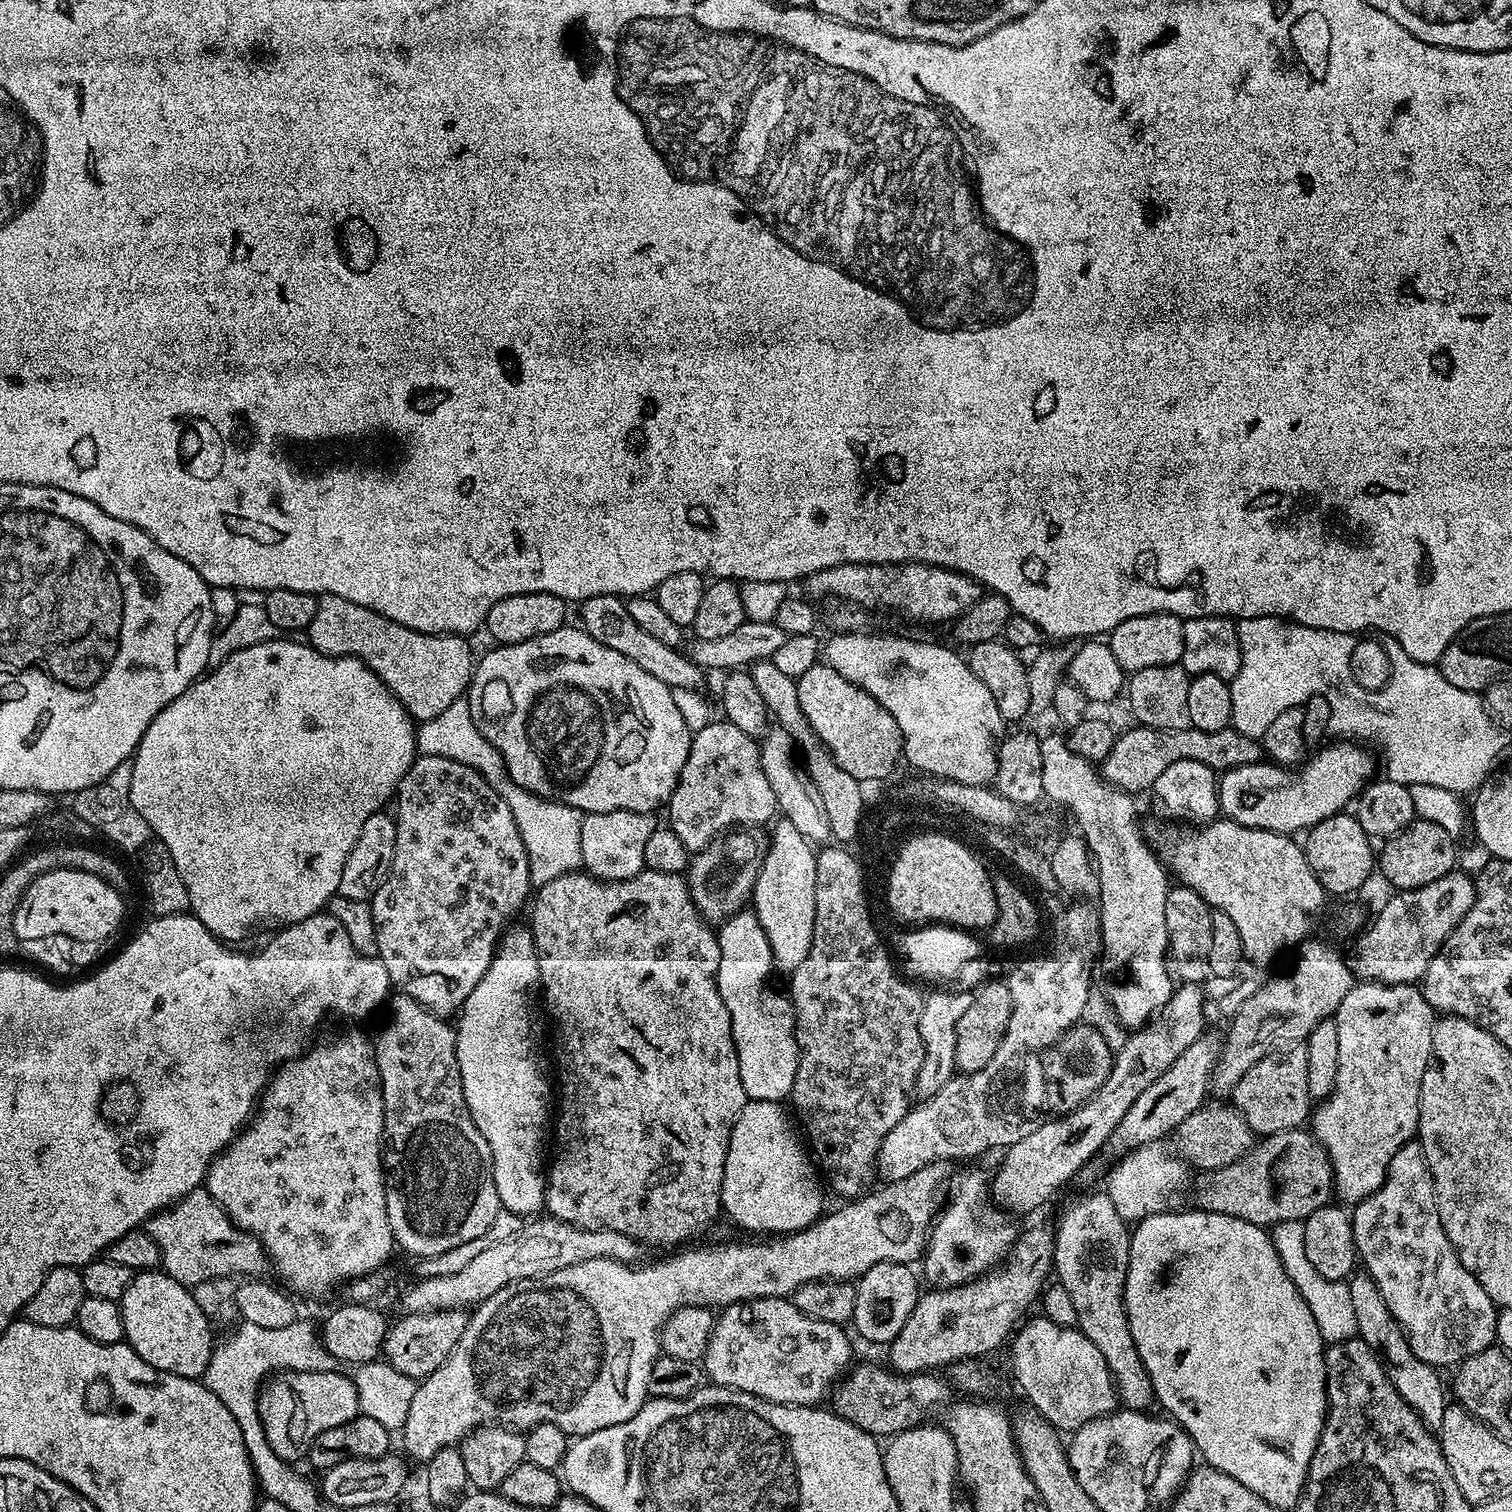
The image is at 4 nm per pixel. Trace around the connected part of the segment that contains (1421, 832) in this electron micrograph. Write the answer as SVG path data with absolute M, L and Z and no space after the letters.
M1417 818L1396 836L1383 841L1384 849L1378 852L1379 875L1381 872L1393 884L1393 889L1402 892L1418 886L1430 886L1430 882L1438 882L1438 878L1457 867L1456 843L1449 832L1442 830L1442 826L1434 826L1434 822Z

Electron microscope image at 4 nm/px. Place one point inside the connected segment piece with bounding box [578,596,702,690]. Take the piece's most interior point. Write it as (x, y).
(607, 619)

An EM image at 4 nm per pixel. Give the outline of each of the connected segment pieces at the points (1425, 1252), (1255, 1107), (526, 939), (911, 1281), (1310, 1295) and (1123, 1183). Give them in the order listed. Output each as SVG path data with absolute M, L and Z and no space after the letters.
M1413 1138L1390 1158L1390 1166L1382 1186L1351 1209L1352 1229L1356 1243L1356 1255L1363 1271L1378 1286L1382 1302L1394 1314L1398 1326L1410 1342L1410 1350L1422 1362L1437 1370L1444 1370L1447 1364L1459 1365L1468 1356L1496 1344L1496 1318L1498 1305L1482 1290L1478 1278L1462 1266L1456 1247L1446 1238L1442 1222L1438 1218L1438 1206L1434 1194L1434 1182L1424 1157L1419 1139Z
M1297 1042L1266 1054L1266 1058L1254 1062L1254 1066L1242 1074L1238 1086L1232 1091L1231 1103L1244 1115L1257 1137L1301 1127L1309 1119L1314 1101L1306 1086L1307 1049L1307 1043Z
M513 923L504 929L503 936L500 937L499 944L496 945L496 955L493 956L490 966L486 970L486 974L482 978L482 982L478 982L478 986L474 986L474 990L470 994L470 998L466 998L466 1002L460 1007L458 1019L455 1021L456 1029L456 1057L458 1058L458 1070L462 1078L462 1086L464 1087L464 1097L466 1098L466 1106L472 1115L474 1126L478 1126L478 1130L482 1134L482 1138L486 1138L486 1146L490 1146L490 1158L492 1159L492 1173L494 1174L494 1186L498 1190L498 1198L502 1205L503 1211L513 1212L525 1218L532 1218L537 1215L536 1212L545 1207L544 1190L546 1187L546 1152L544 1156L544 1135L550 1132L550 1112L548 1116L548 1107L554 1104L554 1084L548 1081L548 1072L544 1069L544 1056L540 1051L544 1048L544 1028L540 1025L540 1012L542 1016L542 1008L528 991L539 985L540 975L538 974L538 958L534 950L534 938L532 937L531 927Z
M878 1262L874 1266L870 1266L870 1270L866 1270L859 1278L855 1281L856 1286L856 1297L854 1298L854 1314L850 1321L851 1327L856 1327L856 1332L864 1340L869 1340L872 1344L884 1344L883 1346L891 1345L894 1337L900 1333L902 1326L906 1326L906 1318L910 1318L910 1310L914 1310L917 1300L920 1299L922 1295L922 1287L920 1288L921 1281L918 1279L916 1281L916 1276L912 1273L913 1269L906 1264L899 1264L898 1262Z
M1299 1220L1282 1222L1275 1225L1270 1232L1274 1246L1278 1250L1278 1258L1282 1258L1282 1266L1286 1274L1290 1274L1290 1282L1306 1298L1306 1306L1310 1306L1310 1314L1314 1314L1314 1322L1318 1322L1318 1330L1322 1334L1325 1345L1337 1344L1343 1340L1353 1339L1358 1333L1358 1317L1354 1315L1354 1305L1350 1302L1350 1290L1347 1283L1322 1278L1304 1253L1304 1226Z
M1163 1143L1143 1144L1140 1148L1131 1149L1119 1157L1108 1176L1106 1191L1114 1210L1118 1210L1125 1222L1139 1222L1156 1212L1163 1212L1168 1204L1184 1188L1184 1179L1189 1169L1185 1161L1173 1154Z

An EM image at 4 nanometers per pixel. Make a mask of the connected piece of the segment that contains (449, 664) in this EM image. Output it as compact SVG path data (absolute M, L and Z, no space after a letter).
M321 595L316 602L314 622L306 629L307 643L323 656L353 656L363 662L367 668L378 674L381 682L398 698L398 702L407 710L413 721L423 722L430 718L438 718L442 710L454 706L454 702L467 693L468 683L474 671L472 648L463 636L435 636L418 630L410 630L374 610L366 610L366 606L358 606L358 602L349 602L347 598Z

